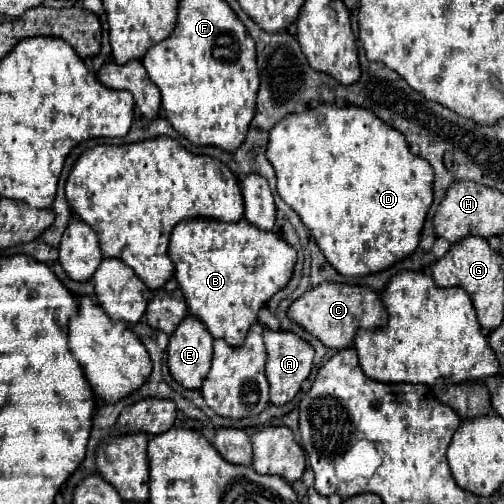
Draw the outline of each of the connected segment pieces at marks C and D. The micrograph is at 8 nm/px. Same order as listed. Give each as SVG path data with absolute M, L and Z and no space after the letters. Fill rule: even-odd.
M322 282L318 286L312 286L290 304L286 314L328 348L352 346L358 328L382 328L382 324L388 320L378 292L368 286L340 282Z
M318 104L314 108L306 108L302 114L288 114L282 120L278 120L274 124L274 128L270 128L266 156L272 162L274 170L276 170L280 198L292 210L296 210L296 214L302 218L304 226L310 230L312 238L316 240L316 244L322 250L322 254L326 256L326 260L342 276L364 276L364 274L380 272L380 270L392 266L392 264L396 264L404 256L410 256L416 250L416 244L420 240L420 232L422 232L422 226L424 226L424 218L426 218L428 208L432 204L434 172L432 172L432 166L426 160L420 160L420 156L414 156L410 152L406 136L400 130L384 124L376 114L372 114L372 112L368 112L366 108L360 108L360 106L336 106L336 104Z

